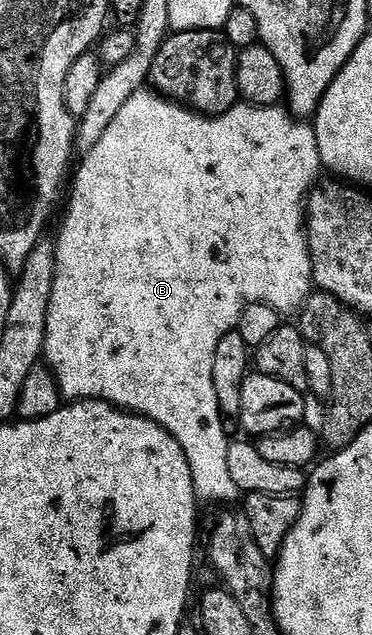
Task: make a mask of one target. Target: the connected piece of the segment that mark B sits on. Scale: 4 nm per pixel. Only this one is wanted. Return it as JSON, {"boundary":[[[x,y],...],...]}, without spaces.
{"boundary":[[[144,89],[133,93],[133,97],[125,101],[121,113],[113,117],[113,125],[105,129],[105,137],[101,137],[101,141],[97,141],[97,145],[93,145],[93,149],[86,152],[82,159],[83,164],[80,167],[78,164],[69,187],[67,216],[63,219],[63,228],[59,231],[59,239],[54,240],[55,280],[53,293],[49,297],[49,321],[45,325],[43,346],[46,366],[55,374],[64,400],[100,399],[123,411],[130,411],[132,415],[143,415],[164,427],[177,441],[177,445],[181,445],[193,473],[195,494],[204,504],[238,504],[241,492],[229,473],[228,424],[219,413],[217,389],[213,389],[213,357],[217,353],[217,345],[221,345],[221,337],[238,328],[241,313],[245,313],[249,305],[260,303],[269,305],[280,313],[295,313],[302,308],[307,296],[312,294],[305,204],[311,188],[316,186],[320,178],[319,171],[321,172],[314,126],[310,122],[296,119],[290,110],[279,105],[236,105],[223,115],[201,115],[186,106],[164,99],[154,90]]]}

